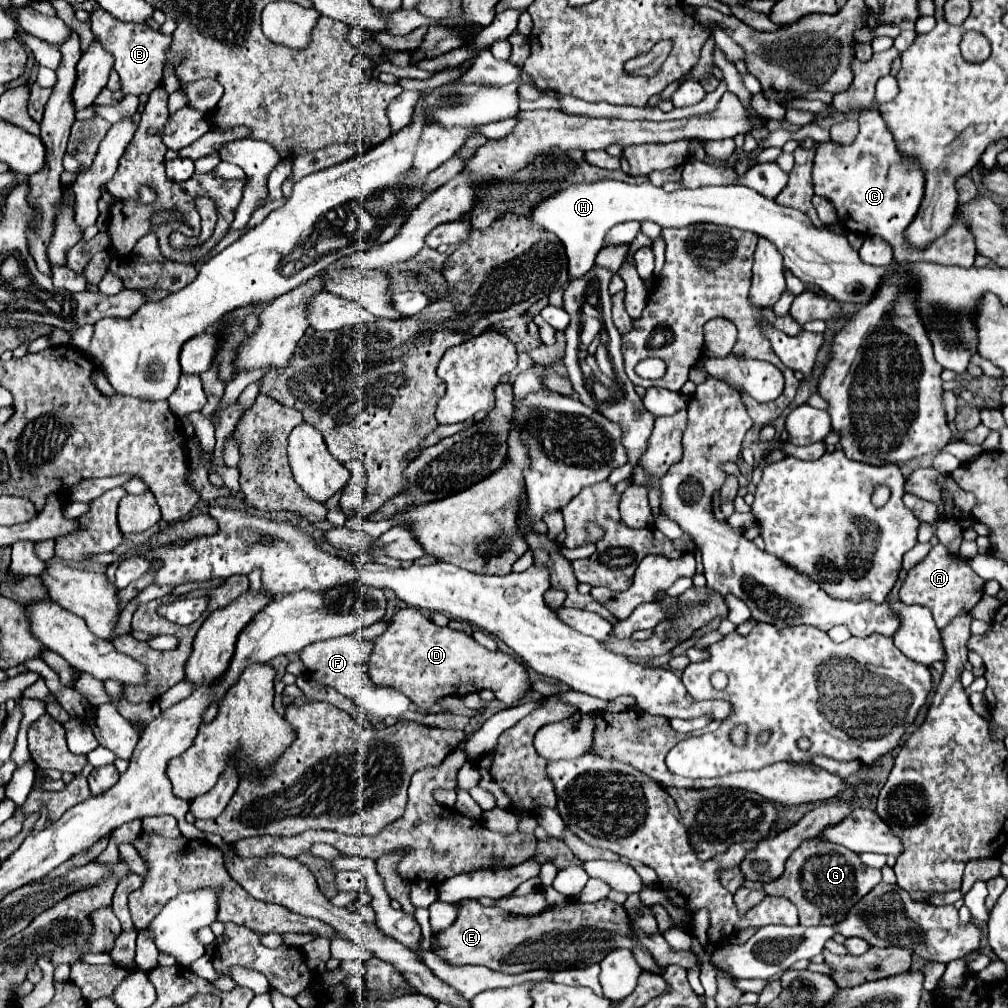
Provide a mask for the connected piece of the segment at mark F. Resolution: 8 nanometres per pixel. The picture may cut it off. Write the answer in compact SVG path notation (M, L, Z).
M349 634L349 636L339 636L339 638L329 638L329 640L319 640L311 646L307 646L301 652L301 660L309 674L323 686L335 688L339 694L351 698L355 704L359 704L365 712L369 712L373 718L387 718L387 716L401 716L405 710L409 710L411 702L405 698L401 692L393 688L381 688L369 680L369 656L373 652L373 642L363 638L361 634Z

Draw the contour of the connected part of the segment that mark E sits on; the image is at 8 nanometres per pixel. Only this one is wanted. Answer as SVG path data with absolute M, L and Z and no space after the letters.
M607 898L593 902L593 904L579 904L571 900L571 904L565 908L555 906L537 916L511 916L511 914L503 914L497 908L487 908L479 904L477 900L465 900L459 906L457 920L447 930L435 934L433 940L439 944L435 952L449 964L455 964L455 966L481 964L491 970L503 972L503 974L521 974L521 972L535 970L535 968L541 968L541 970L563 970L565 968L567 970L567 968L581 968L581 966L597 964L611 950L619 946L633 946L637 940L629 938L629 932L631 932L631 926L629 926L625 908Z

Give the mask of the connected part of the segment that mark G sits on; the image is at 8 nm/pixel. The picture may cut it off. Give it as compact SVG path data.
M805 840L787 860L781 878L763 884L767 896L785 896L799 910L799 924L833 926L845 918L849 908L857 904L867 892L871 892L881 882L881 870L867 868L861 864L859 856L845 846L833 842Z

